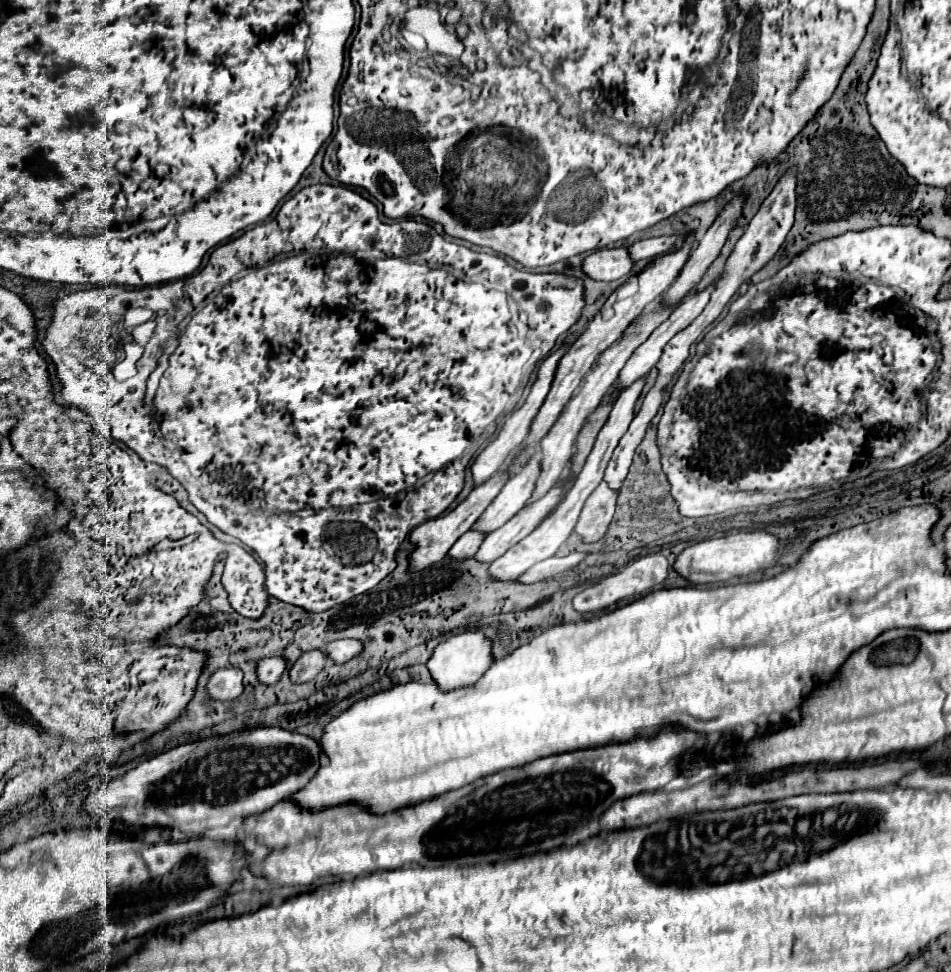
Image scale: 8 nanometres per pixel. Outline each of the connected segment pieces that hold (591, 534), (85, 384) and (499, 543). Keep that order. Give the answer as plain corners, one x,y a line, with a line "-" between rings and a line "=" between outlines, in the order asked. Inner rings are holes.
602,482
586,500
578,524
574,528
582,542
598,542
600,538
604,538
614,516
614,506
616,494
612,494
612,490
608,490
608,484
=
314,184
314,186
306,186
306,188
302,188
302,190
300,190
300,192
298,192
298,194
296,194
296,196
292,196
292,198
290,198
290,200
286,200
286,202
284,202
284,204
282,204
282,208
280,208
280,210
278,210
278,214
276,214
276,218
274,218
274,220
270,220
270,222
264,222
264,224
260,224
260,226
256,226
256,228
252,228
252,230
246,230
246,232
244,232
244,234
240,234
240,236
238,236
238,238
232,238
232,240
228,240
228,242
226,242
226,244
222,244
222,246
218,246
218,248
216,248
216,250
214,250
214,252
212,252
212,254
210,254
210,262
208,262
208,264
206,264
206,266
204,266
204,268
202,268
202,270
198,270
198,272
196,272
196,274
192,274
192,276
186,276
186,278
180,278
180,280
172,280
172,282
166,282
166,284
164,284
164,283
161,283
161,284
156,284
156,285
151,285
151,286
145,286
145,287
144,287
144,288
142,288
142,289
141,289
141,288
140,288
140,289
137,289
137,288
136,288
136,289
135,289
135,288
129,288
129,287
126,287
126,286
106,286
106,284
80,284
80,292
74,292
74,294
68,294
68,296
64,296
64,298
62,298
62,300
58,300
58,302
56,302
56,304
54,304
54,316
52,316
52,324
50,324
50,328
48,328
48,332
46,332
46,338
44,338
44,350
46,350
46,354
48,354
48,356
50,356
50,358
52,358
52,362
54,362
54,364
56,364
56,372
58,372
58,378
60,378
60,382
62,382
62,399
63,399
63,401
61,401
61,402
60,402
60,404
61,404
61,405
63,405
63,406
76,406
76,408
80,408
80,410
82,410
82,412
86,412
86,414
90,414
90,416
92,416
92,418
94,418
94,428
96,428
96,430
100,430
100,432
102,432
102,435
103,435
103,421
101,421
101,420
108,420
108,422
110,422
110,427
111,427
111,437
112,437
112,438
113,438
113,439
114,439
114,441
120,441
120,442
124,442
124,444
128,444
128,446
130,446
130,448
132,448
132,450
136,450
136,452
138,452
138,454
140,454
140,458
144,458
144,460
146,460
146,462
156,462
156,464
162,464
162,466
166,466
166,468
167,468
167,469
168,469
168,471
169,471
169,472
170,472
170,474
171,474
171,475
172,475
172,476
174,476
174,478
176,478
176,480
178,480
178,482
180,482
180,484
182,484
182,486
184,486
184,488
186,488
186,490
188,490
188,496
190,496
190,502
192,502
192,504
194,504
194,506
196,506
196,508
198,508
198,510
200,510
200,512
202,512
202,514
204,514
204,516
206,516
206,518
208,518
208,520
210,520
210,522
212,522
212,524
214,524
214,526
218,526
218,528
220,528
220,530
224,530
224,532
226,532
226,534
230,534
230,536
234,536
234,538
238,538
238,540
240,540
240,542
242,542
242,544
246,544
246,546
248,546
248,548
252,548
252,550
254,550
254,552
256,552
256,554
258,554
258,556
260,556
260,560
262,560
262,562
264,562
264,566
266,566
266,590
268,590
268,594
270,594
270,596
274,596
274,598
278,598
278,600
282,600
282,602
286,602
286,604
294,604
294,606
300,606
300,608
304,608
304,610
308,610
308,612
324,612
324,610
330,610
330,608
334,608
334,606
338,606
338,604
344,604
344,602
346,602
346,600
350,600
350,598
354,598
354,597
356,597
356,596
358,596
358,595
360,595
360,594
361,594
361,595
363,595
363,594
364,594
364,593
365,593
365,594
366,594
366,593
368,593
368,592
369,592
369,591
370,591
370,590
372,590
372,589
373,589
373,588
374,588
374,586
376,586
376,584
378,584
378,582
380,582
380,580
384,580
384,578
386,578
386,576
388,576
388,574
390,574
390,572
392,572
392,570
394,570
394,568
396,568
396,558
394,558
394,556
396,556
396,550
398,550
398,548
400,548
400,544
402,544
402,542
404,542
404,540
406,540
406,536
408,536
408,534
410,534
410,532
412,532
412,530
414,530
414,528
416,528
416,526
420,526
420,524
422,524
422,522
426,522
426,520
430,520
430,518
438,518
438,516
440,516
440,514
442,514
442,512
444,512
444,510
446,510
446,508
448,508
448,506
450,506
450,504
452,504
452,502
454,502
454,498
456,498
456,496
458,496
458,494
460,494
460,490
462,490
462,486
464,486
464,468
466,468
466,464
468,464
468,460
470,460
470,456
468,456
468,454
466,454
466,450
468,450
468,448
470,448
470,442
472,442
472,440
476,440
476,438
480,438
480,436
482,436
482,432
484,432
484,430
486,430
486,426
488,426
488,424
490,424
490,422
494,422
494,420
496,420
496,418
502,418
502,416
504,416
504,415
502,415
502,412
503,412
503,414
505,414
505,416
506,416
506,415
507,415
507,414
509,414
509,413
511,413
511,412
512,412
512,411
514,411
514,409
515,409
515,408
516,408
516,406
517,406
517,404
518,404
518,402
519,402
519,401
520,401
520,399
518,399
518,398
517,398
517,399
511,399
511,396
512,396
512,394
514,394
514,392
516,392
516,390
518,390
518,386
520,386
520,376
522,376
522,366
524,366
524,364
526,364
526,362
528,362
528,358
530,358
530,354
532,354
532,350
528,350
528,344
522,344
522,338
520,338
520,336
518,336
518,330
516,330
516,326
514,326
514,324
512,324
512,320
510,320
510,310
508,310
508,302
506,302
506,292
502,292
502,290
494,290
494,288
486,288
486,286
484,286
484,284
478,284
478,282
470,282
470,280
466,280
466,278
456,278
456,276
452,276
452,274
450,274
450,272
446,272
446,270
444,270
444,268
432,268
432,266
428,266
428,264
426,264
426,262
420,262
420,260
418,260
418,262
416,262
416,260
410,260
410,256
408,256
408,246
406,246
406,244
402,244
402,248
400,248
400,252
402,252
402,254
400,254
400,256
396,256
396,254
388,254
388,252
390,252
390,248
386,248
386,240
402,240
402,242
404,242
404,240
414,240
414,236
412,236
412,234
416,234
416,238
418,238
418,242
422,242
422,246
450,246
450,258
454,258
454,260
446,260
446,264
448,264
448,266
452,266
452,268
456,268
456,270
458,270
458,268
460,268
460,262
464,262
464,258
466,258
466,270
462,270
462,272
464,272
464,276
468,276
468,278
472,278
472,276
478,276
478,266
496,266
496,268
500,268
500,270
502,270
502,266
506,266
506,262
504,262
504,260
502,260
502,258
498,258
498,256
490,256
490,254
478,254
478,252
472,252
472,250
468,250
468,248
466,248
466,252
464,252
464,246
456,246
456,244
448,244
448,242
446,242
446,240
444,240
444,238
442,238
442,236
440,236
440,234
438,234
438,232
436,232
436,230
434,230
434,228
430,228
430,226
428,226
428,224
424,224
424,222
416,222
416,220
400,220
400,222
396,222
396,224
386,224
386,222
382,222
382,220
380,220
380,218
378,218
378,208
376,208
376,204
374,204
374,202
370,202
370,200
366,200
366,198
362,198
362,196
360,196
360,194
358,194
358,192
354,192
354,190
350,190
350,188
346,188
346,186
330,186
330,184
-
368,248
378,248
378,250
382,250
382,252
386,252
386,250
388,250
388,252
386,252
386,256
388,256
388,258
386,258
386,260
374,260
374,262
372,262
372,264
362,264
362,262
358,262
358,260
356,260
356,258
354,258
354,252
356,252
356,250
368,250
-
100,288
118,288
118,290
120,290
120,296
116,296
116,300
112,300
112,296
114,296
114,294
110,294
110,296
108,296
108,294
106,294
106,302
104,302
104,300
100,300
100,298
104,298
104,292
100,292
-
86,292
90,292
90,294
92,294
92,298
94,298
94,302
92,302
92,304
94,304
94,306
92,306
92,308
94,308
94,310
100,310
100,308
102,308
102,310
104,310
104,308
106,308
106,310
110,310
110,314
102,314
102,316
120,316
120,320
118,320
118,322
116,322
116,324
114,324
114,326
112,326
112,322
94,322
94,324
86,324
86,316
84,316
84,294
86,294
-
205,306
206,306
206,308
204,308
204,310
200,310
200,312
198,312
198,314
194,314
194,318
192,318
192,317
193,317
193,314
190,314
190,313
191,313
191,312
192,312
192,311
193,311
193,310
194,310
194,308
195,308
195,309
200,309
200,308
203,308
203,307
205,307
-
161,310
165,310
165,311
166,311
166,313
165,313
165,314
163,314
163,315
160,315
160,316
159,316
159,315
158,315
158,314
159,314
159,312
160,312
160,311
161,311
-
152,318
154,318
154,319
155,319
155,320
156,320
156,321
157,321
157,322
158,322
158,323
159,323
159,336
161,336
161,337
162,337
162,335
163,335
163,336
164,336
164,342
165,342
165,341
167,341
167,340
168,340
168,339
170,339
170,338
171,338
171,337
172,337
172,336
174,336
174,335
175,335
175,334
177,334
177,333
179,333
179,329
178,329
178,327
179,327
179,328
180,328
180,330
182,330
182,328
186,328
186,327
187,327
187,325
188,325
188,330
186,330
186,332
184,332
184,334
182,334
182,336
180,336
180,346
178,346
178,344
179,344
179,343
178,343
178,338
177,338
177,337
176,337
176,336
175,336
175,337
174,337
174,338
173,338
173,339
172,339
172,340
170,340
170,341
168,341
168,342
166,342
166,343
164,343
164,350
163,350
163,354
162,354
162,355
161,355
161,357
160,357
160,358
159,358
159,360
158,360
158,364
157,364
157,367
156,367
156,369
155,369
155,370
154,370
154,371
153,371
153,372
152,372
152,374
151,374
151,375
150,375
150,377
149,377
149,378
148,378
148,380
147,380
147,383
146,383
146,382
140,382
140,376
136,376
136,378
130,378
130,380
126,380
126,382
117,382
117,381
116,381
116,379
115,379
115,378
114,378
114,374
112,374
112,368
114,368
114,364
116,364
116,363
117,363
117,352
116,352
116,343
119,343
119,341
120,341
120,340
116,340
116,339
120,339
120,337
119,337
119,334
120,334
120,331
121,331
121,330
122,330
122,329
125,329
125,328
134,328
134,327
136,327
136,326
138,326
138,325
140,325
140,324
143,324
143,323
145,323
145,322
146,322
146,321
148,321
148,320
150,320
150,319
152,319
=
556,484
556,490
552,490
552,494
546,494
544,498
540,498
540,502
536,502
536,506
528,506
528,510
520,510
520,514
516,514
502,528
488,534
482,542
482,546
478,548
478,552
474,554
474,560
490,564
496,558
500,558
508,548
512,548
526,534
530,534
544,520
544,514
548,514
548,510
556,508
556,504
562,500
560,494
564,494
564,490
560,490
560,484

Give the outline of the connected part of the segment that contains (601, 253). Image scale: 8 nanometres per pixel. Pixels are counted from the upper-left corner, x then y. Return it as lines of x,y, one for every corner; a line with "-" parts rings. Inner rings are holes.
600,248
588,254
582,262
582,270
592,280
612,282
626,276
632,268
632,260
628,258
626,248

